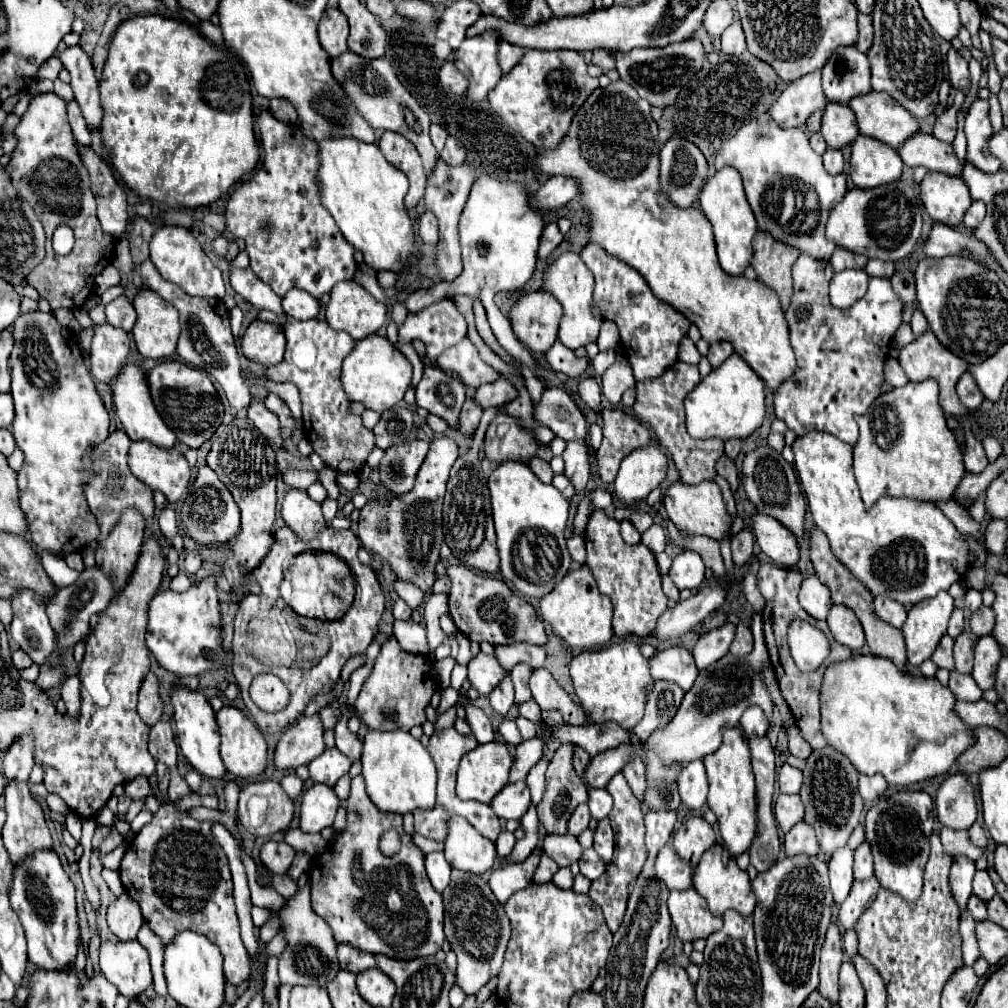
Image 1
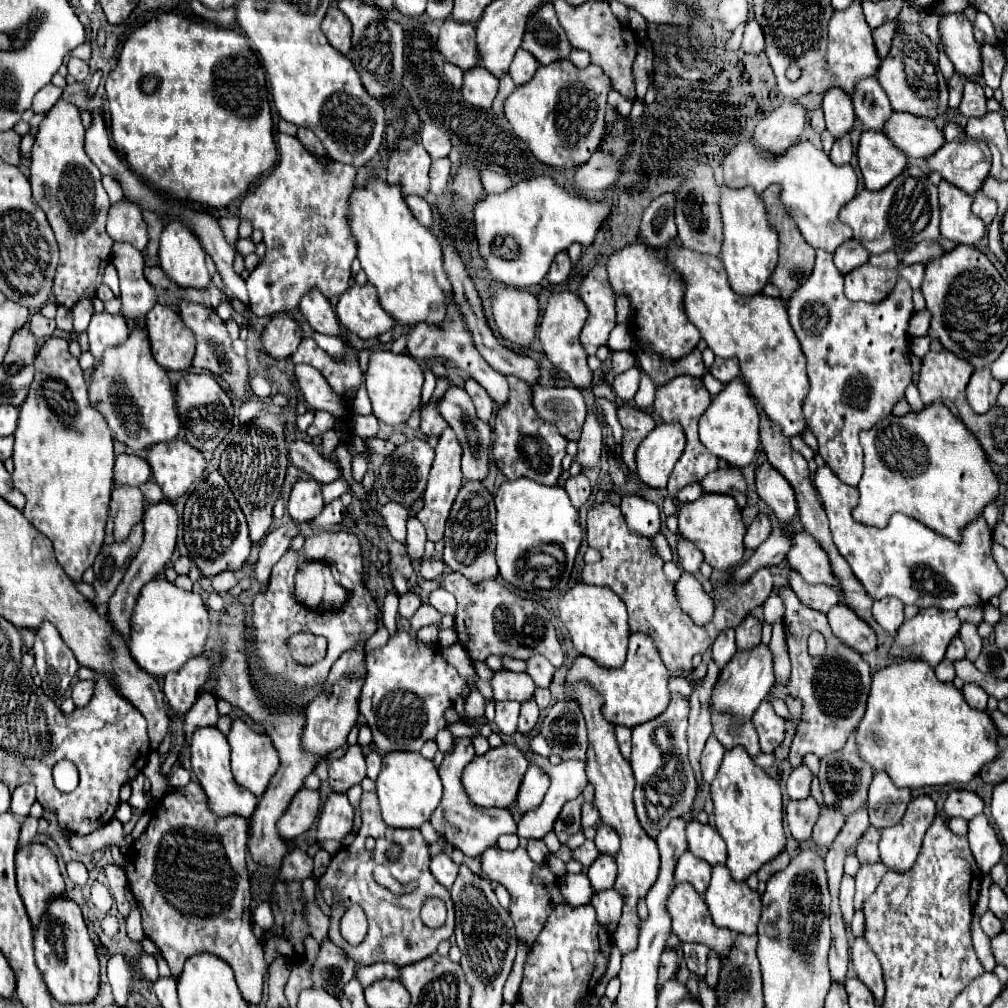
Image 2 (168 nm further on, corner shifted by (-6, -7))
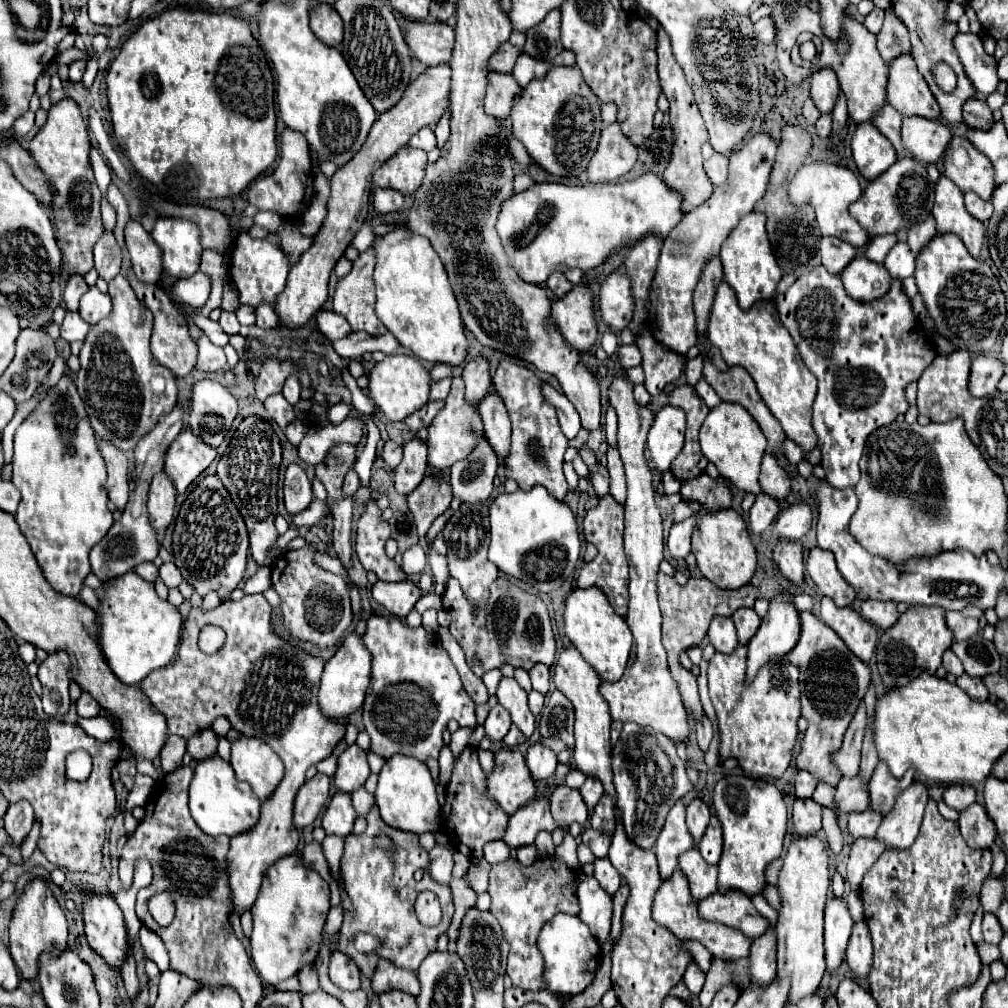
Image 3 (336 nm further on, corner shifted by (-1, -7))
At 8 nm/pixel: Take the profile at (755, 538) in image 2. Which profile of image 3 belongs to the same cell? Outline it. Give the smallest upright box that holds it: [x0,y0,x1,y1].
[749,492,779,536]

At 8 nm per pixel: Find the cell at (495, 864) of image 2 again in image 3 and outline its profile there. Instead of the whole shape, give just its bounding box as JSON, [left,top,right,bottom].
[489,858,577,990]

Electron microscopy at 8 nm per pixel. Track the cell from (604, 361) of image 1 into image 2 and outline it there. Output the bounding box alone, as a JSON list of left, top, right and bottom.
[612,350,636,374]

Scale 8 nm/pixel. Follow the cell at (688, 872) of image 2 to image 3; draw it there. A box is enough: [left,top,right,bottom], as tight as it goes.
[679,848,717,900]

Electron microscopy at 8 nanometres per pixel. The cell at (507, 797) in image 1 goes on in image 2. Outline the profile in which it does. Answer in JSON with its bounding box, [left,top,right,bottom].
[516,764,550,812]

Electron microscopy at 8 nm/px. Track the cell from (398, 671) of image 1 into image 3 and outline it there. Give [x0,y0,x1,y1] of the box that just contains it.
[363,616,477,760]

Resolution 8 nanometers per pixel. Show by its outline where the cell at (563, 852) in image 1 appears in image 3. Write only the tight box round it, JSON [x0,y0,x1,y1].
[581,828,611,858]

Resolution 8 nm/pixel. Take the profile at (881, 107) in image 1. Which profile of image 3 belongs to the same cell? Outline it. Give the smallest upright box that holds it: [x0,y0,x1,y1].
[901,116,951,164]

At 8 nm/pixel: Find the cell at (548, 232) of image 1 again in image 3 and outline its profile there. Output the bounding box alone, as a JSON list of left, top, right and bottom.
[547,272,573,298]

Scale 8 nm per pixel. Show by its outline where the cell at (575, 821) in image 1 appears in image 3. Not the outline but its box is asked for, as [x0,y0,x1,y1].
[579,780,603,810]

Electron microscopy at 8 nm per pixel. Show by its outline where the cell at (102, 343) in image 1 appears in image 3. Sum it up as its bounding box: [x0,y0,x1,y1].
[79,286,111,326]

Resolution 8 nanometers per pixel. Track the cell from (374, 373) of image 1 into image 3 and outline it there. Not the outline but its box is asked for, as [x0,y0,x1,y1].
[367,354,431,422]

